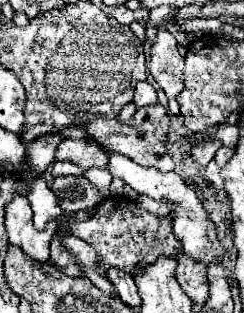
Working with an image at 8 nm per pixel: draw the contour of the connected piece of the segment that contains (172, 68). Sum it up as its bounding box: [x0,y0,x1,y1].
[150,28,184,98]

